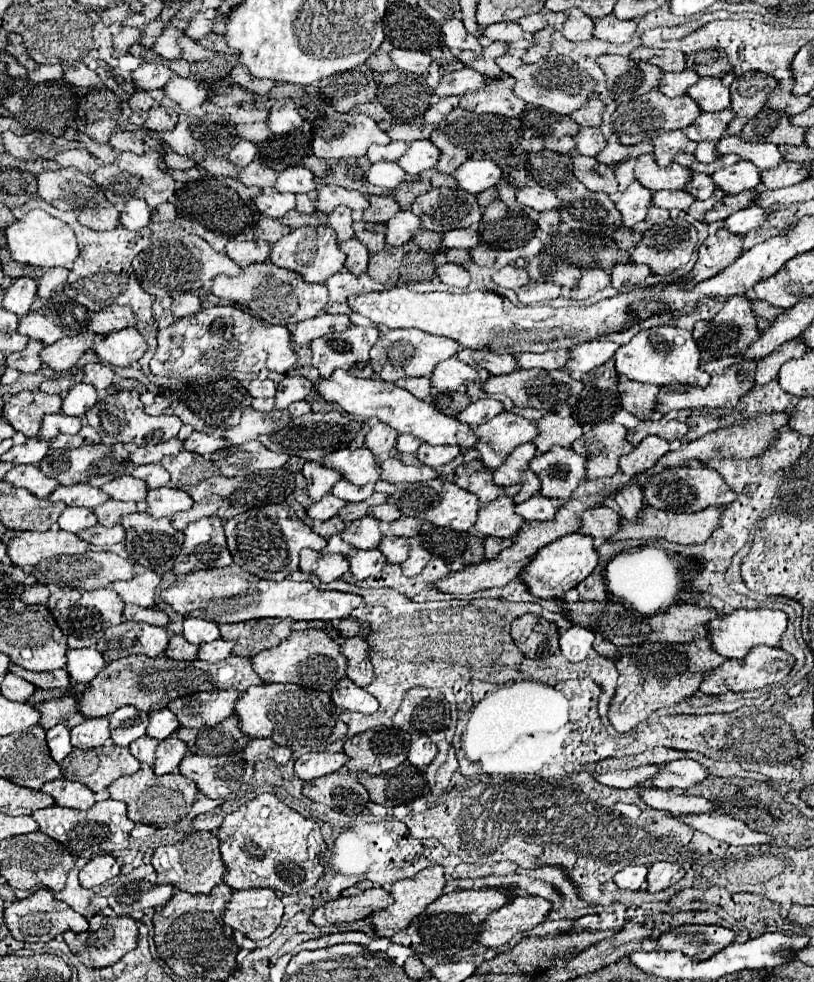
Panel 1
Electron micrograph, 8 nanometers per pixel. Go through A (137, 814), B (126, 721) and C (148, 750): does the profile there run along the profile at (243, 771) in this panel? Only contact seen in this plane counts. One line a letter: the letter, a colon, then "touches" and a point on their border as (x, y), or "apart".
A: touches (189, 779)
B: apart
C: apart

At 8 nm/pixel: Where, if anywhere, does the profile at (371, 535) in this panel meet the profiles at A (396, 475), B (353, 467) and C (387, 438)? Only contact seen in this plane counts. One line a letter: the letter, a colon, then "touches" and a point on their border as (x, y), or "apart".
A: apart
B: apart
C: apart

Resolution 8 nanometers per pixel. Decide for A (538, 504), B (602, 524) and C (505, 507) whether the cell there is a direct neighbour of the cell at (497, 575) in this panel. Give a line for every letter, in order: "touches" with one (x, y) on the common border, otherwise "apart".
A: touches (544, 520)
B: touches (583, 514)
C: touches (519, 530)

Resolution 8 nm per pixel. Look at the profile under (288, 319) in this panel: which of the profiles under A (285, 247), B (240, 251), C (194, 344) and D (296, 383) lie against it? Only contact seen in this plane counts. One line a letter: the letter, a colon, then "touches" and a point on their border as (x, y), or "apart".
A: touches (295, 273)
B: touches (254, 263)
C: touches (258, 317)
D: apart

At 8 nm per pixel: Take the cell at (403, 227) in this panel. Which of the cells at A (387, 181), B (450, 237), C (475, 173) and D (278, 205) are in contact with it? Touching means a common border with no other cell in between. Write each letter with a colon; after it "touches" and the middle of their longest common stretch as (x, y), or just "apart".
A: apart
B: apart
C: apart
D: apart

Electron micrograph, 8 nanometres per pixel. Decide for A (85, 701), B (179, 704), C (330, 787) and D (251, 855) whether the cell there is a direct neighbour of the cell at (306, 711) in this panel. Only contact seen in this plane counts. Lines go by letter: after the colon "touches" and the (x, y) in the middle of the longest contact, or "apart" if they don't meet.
A: touches (249, 686)
B: touches (234, 703)
C: apart
D: apart

